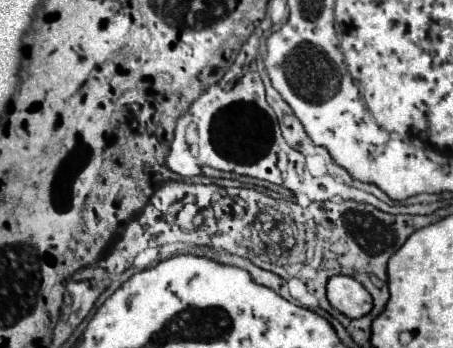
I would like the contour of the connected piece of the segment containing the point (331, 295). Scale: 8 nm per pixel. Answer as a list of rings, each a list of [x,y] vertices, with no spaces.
[[[337,274],[327,282],[329,304],[347,318],[361,318],[373,308],[371,294],[355,278]]]

